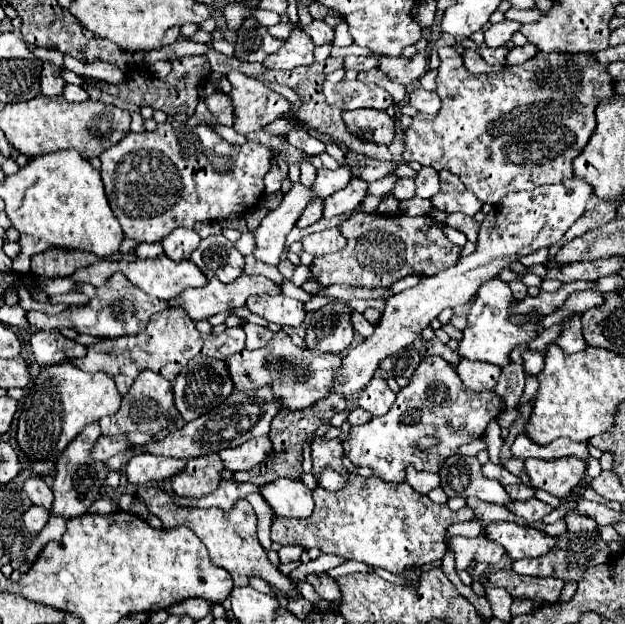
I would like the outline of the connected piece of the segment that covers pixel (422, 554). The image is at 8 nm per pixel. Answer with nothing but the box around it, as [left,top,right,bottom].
[271,437,475,575]

